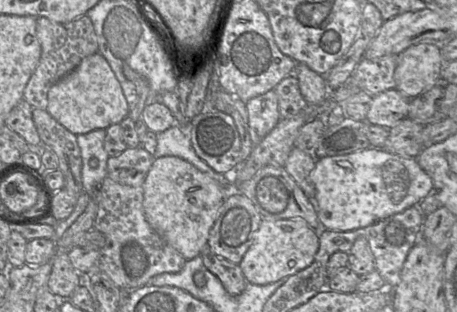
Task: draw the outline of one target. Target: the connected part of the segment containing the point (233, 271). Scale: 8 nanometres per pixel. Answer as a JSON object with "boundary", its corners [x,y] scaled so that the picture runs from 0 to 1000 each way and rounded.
{"boundary":[[[455,782],[444,792],[438,821],[449,856],[479,891],[503,946],[519,949],[532,936],[540,901],[523,846],[473,821]]]}

